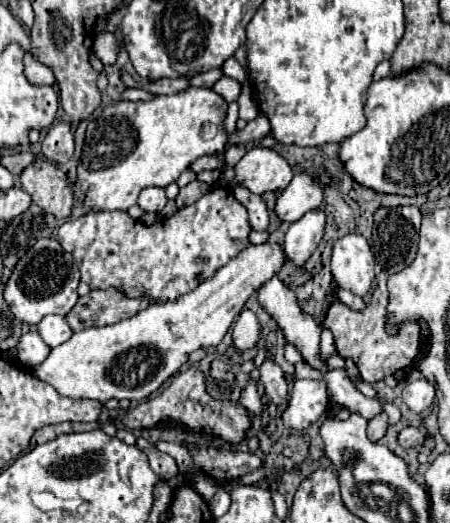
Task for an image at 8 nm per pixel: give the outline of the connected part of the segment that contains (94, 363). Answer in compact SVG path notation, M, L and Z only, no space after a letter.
M277 242L249 244L213 278L175 302L155 302L145 312L121 320L121 324L75 332L65 344L53 348L41 364L33 366L31 374L69 398L89 398L103 404L109 398L143 400L173 376L193 350L217 346L247 298L277 276L287 262L287 254Z

